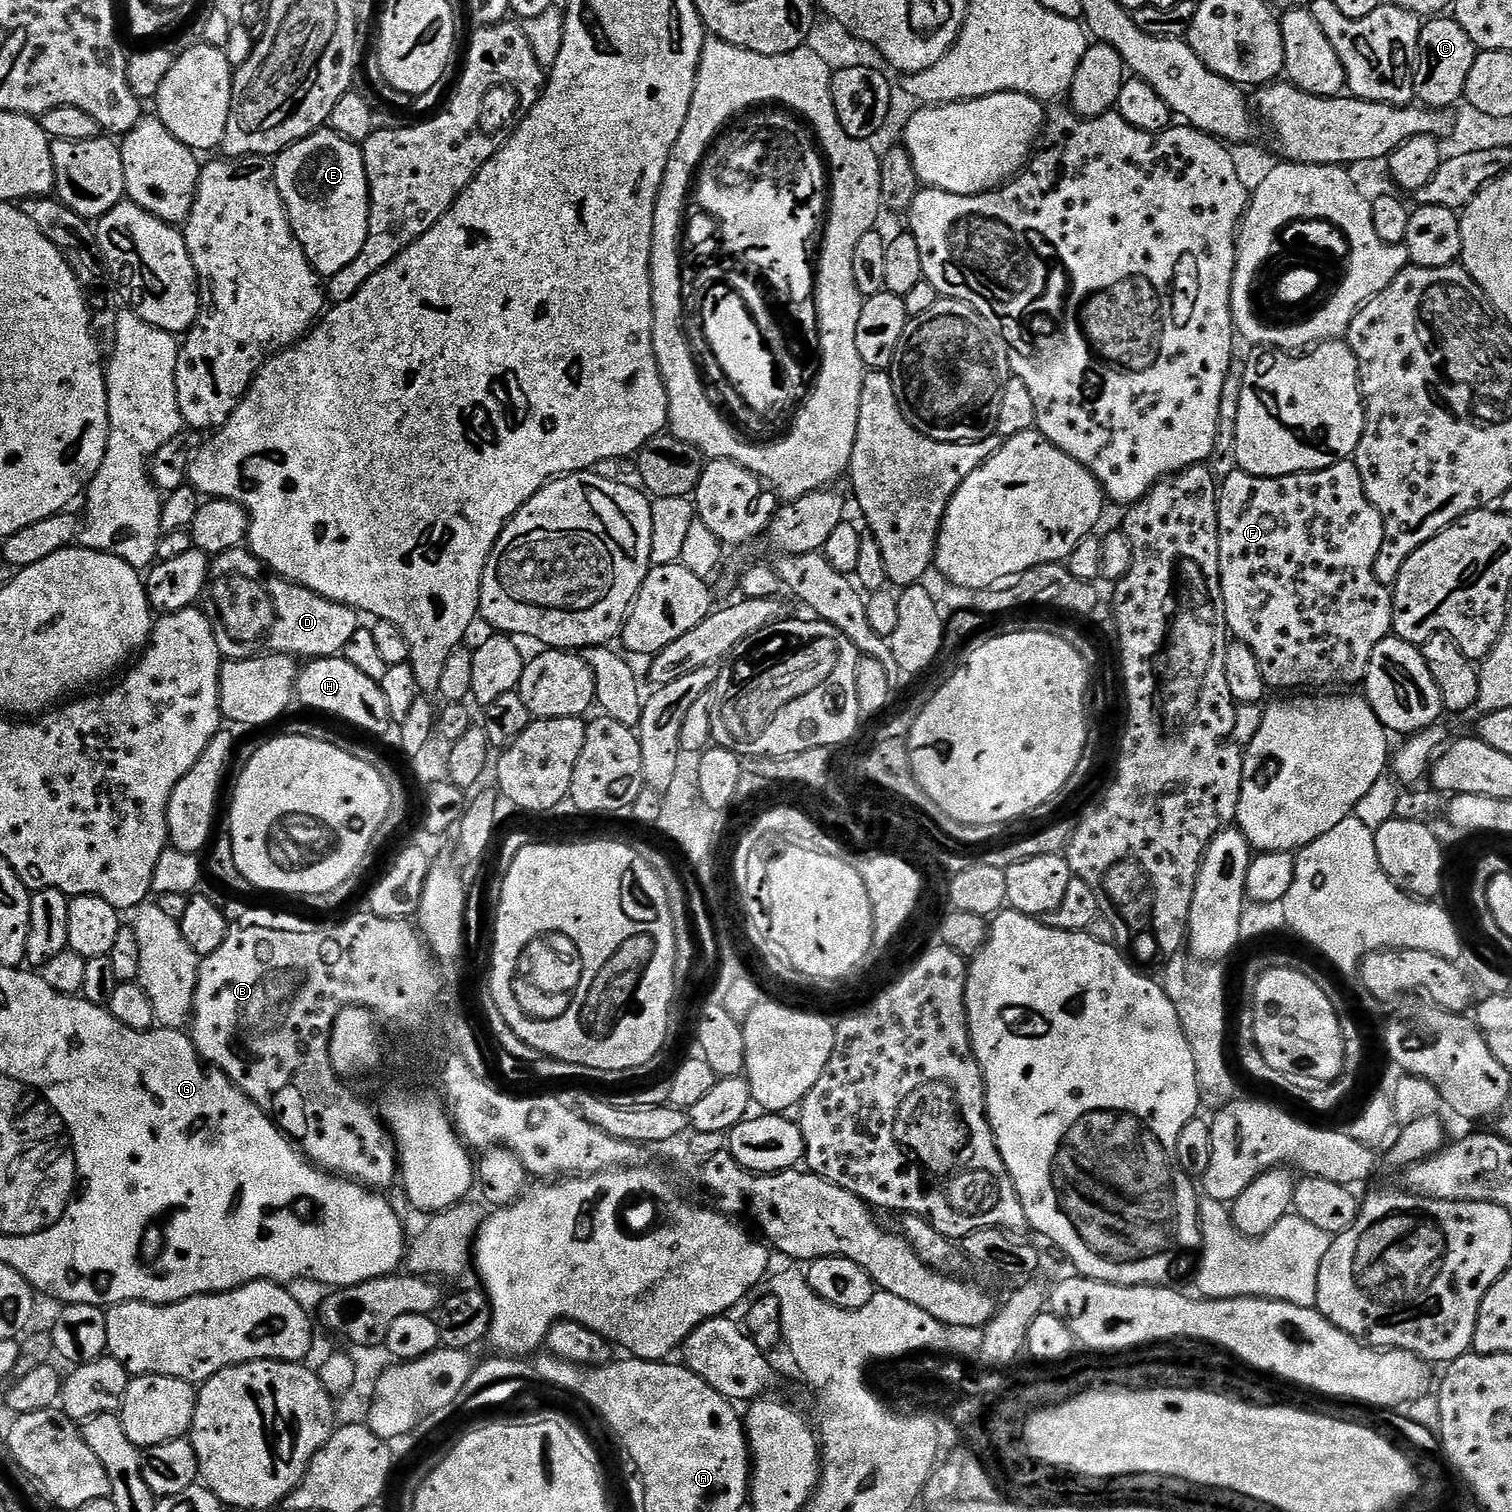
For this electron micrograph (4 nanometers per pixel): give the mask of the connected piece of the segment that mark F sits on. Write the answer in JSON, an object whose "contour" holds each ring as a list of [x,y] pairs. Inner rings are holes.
{"contour":[[[1355,459],[1339,460],[1337,464],[1329,468],[1323,468],[1321,472],[1299,472],[1289,476],[1252,476],[1248,472],[1237,470],[1223,477],[1222,483],[1218,488],[1218,503],[1220,505],[1218,510],[1218,526],[1220,527],[1220,585],[1222,586],[1222,598],[1224,599],[1228,630],[1239,643],[1250,646],[1250,650],[1254,650],[1254,658],[1258,658],[1258,670],[1262,670],[1262,678],[1265,685],[1269,689],[1281,688],[1284,691],[1281,693],[1284,694],[1296,694],[1301,690],[1348,690],[1351,689],[1348,688],[1351,684],[1359,685],[1368,674],[1370,658],[1374,658],[1374,646],[1378,646],[1378,642],[1382,642],[1386,637],[1393,635],[1393,630],[1392,594],[1389,585],[1378,582],[1378,578],[1374,574],[1374,558],[1378,558],[1378,550],[1382,550],[1382,542],[1384,541],[1384,523],[1382,522],[1382,514],[1378,514],[1376,507],[1366,499],[1366,490],[1362,486],[1362,474],[1358,474],[1358,466]]]}

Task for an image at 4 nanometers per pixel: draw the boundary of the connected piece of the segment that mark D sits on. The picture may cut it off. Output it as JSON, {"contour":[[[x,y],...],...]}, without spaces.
{"contour":[[[241,546],[231,548],[225,552],[221,552],[215,557],[210,564],[210,596],[212,592],[212,604],[216,607],[215,615],[220,615],[220,620],[224,624],[217,623],[215,625],[216,638],[220,641],[220,651],[225,657],[234,660],[246,660],[250,656],[263,656],[265,654],[282,654],[283,656],[295,656],[297,658],[319,658],[321,656],[338,656],[341,655],[346,646],[346,641],[354,634],[354,630],[358,630],[362,626],[361,613],[356,609],[334,602],[330,598],[322,598],[322,594],[314,594],[314,590],[306,590],[300,584],[291,584],[289,580],[283,580],[277,576],[275,572],[264,567],[263,562],[252,553],[247,547]]]}

